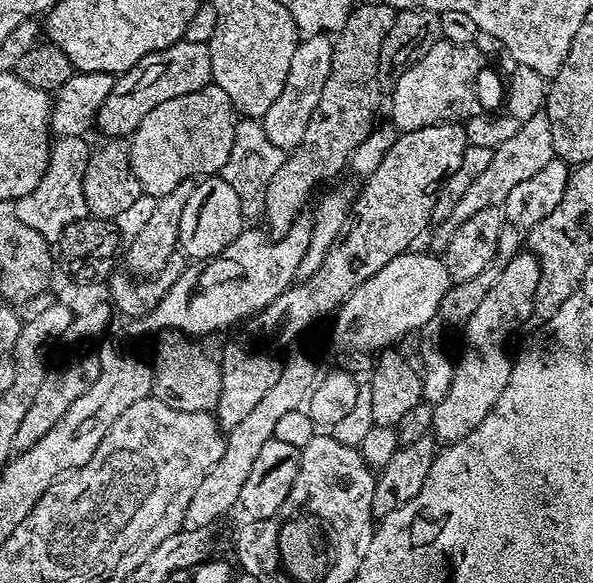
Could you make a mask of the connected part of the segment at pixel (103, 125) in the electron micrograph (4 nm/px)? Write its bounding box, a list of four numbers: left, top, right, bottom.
[95,41,213,139]

